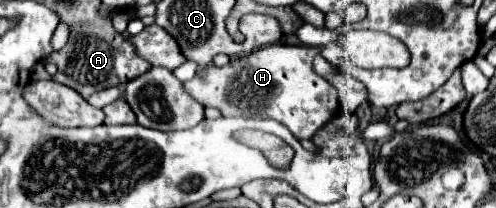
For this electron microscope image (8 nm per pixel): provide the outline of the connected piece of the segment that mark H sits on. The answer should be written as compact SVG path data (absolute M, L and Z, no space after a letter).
M263 46L249 56L231 60L223 68L205 66L193 80L185 82L185 90L203 106L217 108L223 116L271 118L285 124L297 140L313 138L339 110L335 86L313 72L313 58L317 54L319 48L313 46Z

